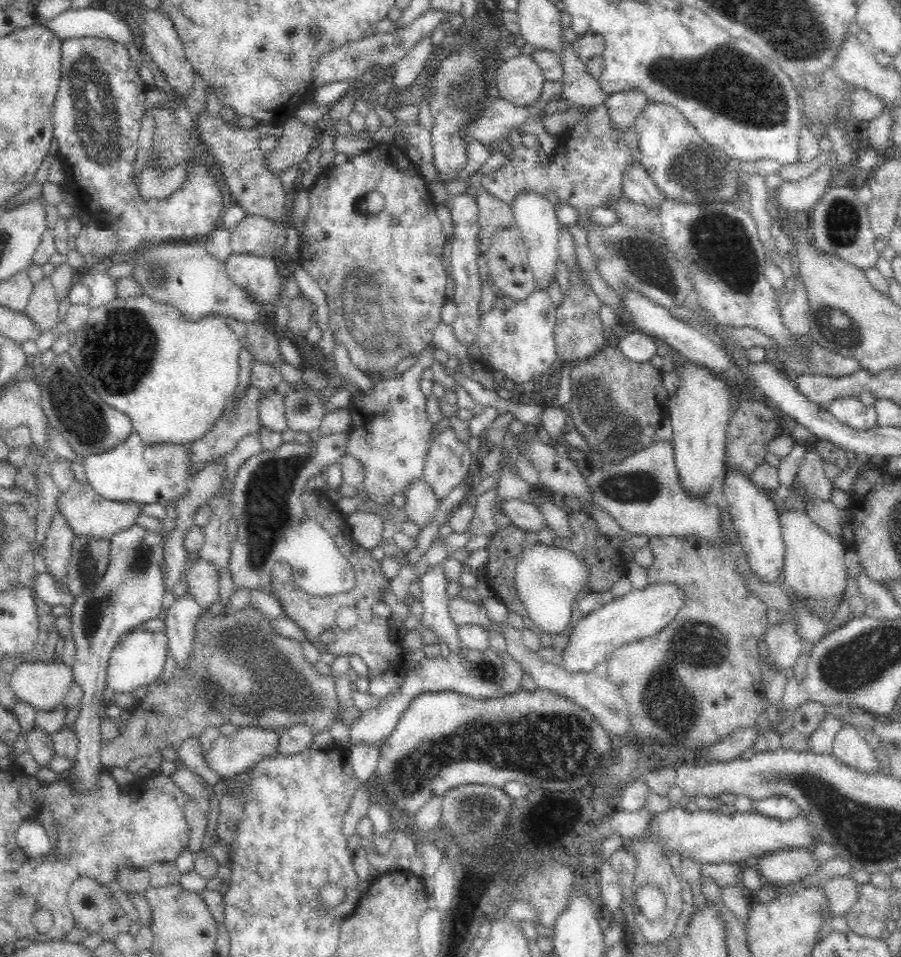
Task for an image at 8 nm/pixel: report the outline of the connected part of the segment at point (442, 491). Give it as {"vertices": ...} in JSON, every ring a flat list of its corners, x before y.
{"vertices":[[451,426,433,438,421,479,432,488,438,503,468,477,474,462,468,445,455,437]]}

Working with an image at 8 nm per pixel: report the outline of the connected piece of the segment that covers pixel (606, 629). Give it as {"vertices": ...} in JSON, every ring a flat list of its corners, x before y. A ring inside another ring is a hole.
{"vertices":[[674,583,649,584,642,590,632,589,626,596,615,598,602,608,588,613,570,634,568,646,560,652,562,669,570,673,587,673,596,664,605,662,610,652,626,643,631,643,660,632,686,605,686,593]]}

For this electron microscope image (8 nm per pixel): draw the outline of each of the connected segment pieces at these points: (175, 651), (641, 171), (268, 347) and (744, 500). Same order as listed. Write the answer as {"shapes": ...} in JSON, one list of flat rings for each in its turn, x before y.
{"shapes":[[[184,594,163,612,168,639,167,648,172,653,176,666,185,667,193,647,196,622,202,609,192,594]],[[638,161,629,164,622,175,622,190,626,199,634,203,646,203,648,207,657,209,663,199,654,179]],[[227,317,227,325,236,333,243,348,245,348,253,358,260,361,274,363,276,368,282,362,286,362,278,347,278,334,269,332,263,322,245,323]],[[732,470,724,475,722,484,724,498,728,503,730,519,738,534,739,544,746,552,750,570,766,583,780,583,784,562,784,538,780,527,780,511,774,502,742,470]]]}

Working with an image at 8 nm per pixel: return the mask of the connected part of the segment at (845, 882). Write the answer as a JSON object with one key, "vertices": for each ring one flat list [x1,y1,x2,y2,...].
{"vertices":[[846,876,827,879,822,886,830,914,844,916,858,902,858,883]]}

